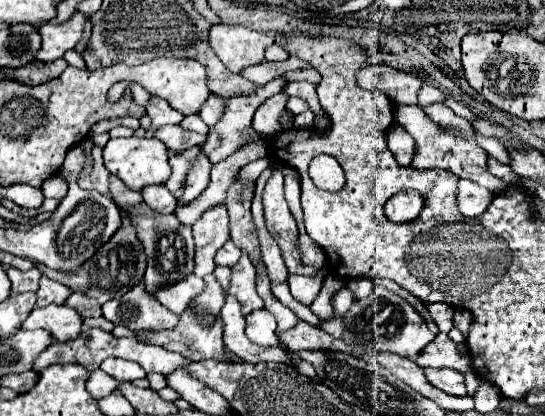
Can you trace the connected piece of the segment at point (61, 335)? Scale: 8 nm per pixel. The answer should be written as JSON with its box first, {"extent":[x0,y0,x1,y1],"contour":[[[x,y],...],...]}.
{"extent":[23,304,83,342],"contour":[[[67,304],[63,306],[45,306],[45,308],[33,308],[33,312],[27,316],[23,322],[25,330],[49,330],[55,340],[67,342],[75,340],[81,330],[83,330],[83,318],[79,316],[77,310],[69,308]]]}

